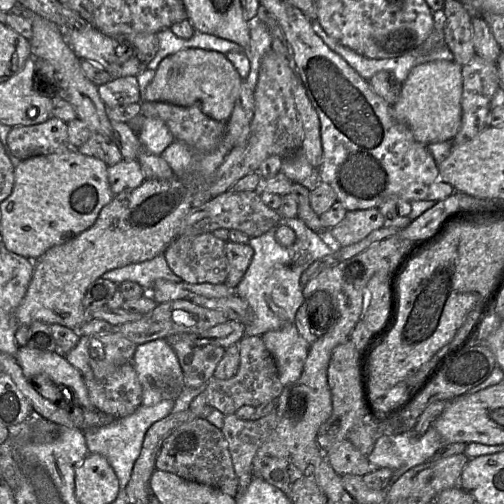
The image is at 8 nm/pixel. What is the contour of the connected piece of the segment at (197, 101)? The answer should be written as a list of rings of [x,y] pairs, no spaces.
[[[187,48],[165,57],[147,86],[145,102],[166,102],[182,107],[197,107],[210,118],[227,122],[241,91],[243,79],[224,54]]]

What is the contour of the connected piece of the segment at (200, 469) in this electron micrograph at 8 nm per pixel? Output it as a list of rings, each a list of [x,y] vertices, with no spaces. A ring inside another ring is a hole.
[[[202,417],[183,423],[168,435],[157,455],[155,467],[182,479],[210,486],[233,498],[239,492],[239,481],[227,442],[221,430]]]

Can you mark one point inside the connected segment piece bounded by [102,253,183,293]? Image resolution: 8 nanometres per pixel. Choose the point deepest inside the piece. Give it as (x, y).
(145, 273)

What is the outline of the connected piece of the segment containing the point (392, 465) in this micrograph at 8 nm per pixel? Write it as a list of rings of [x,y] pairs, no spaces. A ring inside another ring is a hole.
[[[434,426],[422,436],[413,429],[400,435],[381,436],[367,459],[376,468],[393,471],[391,485],[407,470],[430,460],[443,444]]]

